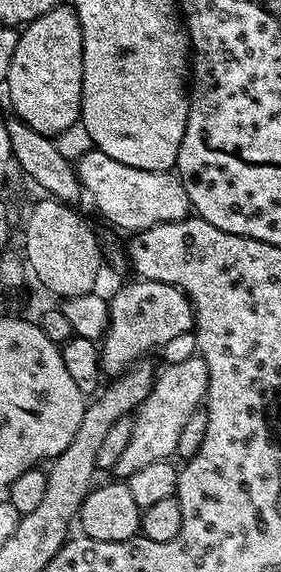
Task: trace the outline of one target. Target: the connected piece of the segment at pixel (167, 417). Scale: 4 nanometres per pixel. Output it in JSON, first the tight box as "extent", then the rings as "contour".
{"extent":[111,355,209,479],"contour":[[[198,355],[187,359],[183,363],[171,363],[154,376],[153,386],[147,399],[135,411],[133,426],[131,427],[131,440],[123,450],[119,463],[111,471],[117,479],[128,479],[147,467],[151,463],[168,461],[174,456],[179,447],[179,434],[183,431],[187,419],[195,415],[197,409],[202,408],[209,391],[209,372],[207,363]]]}

